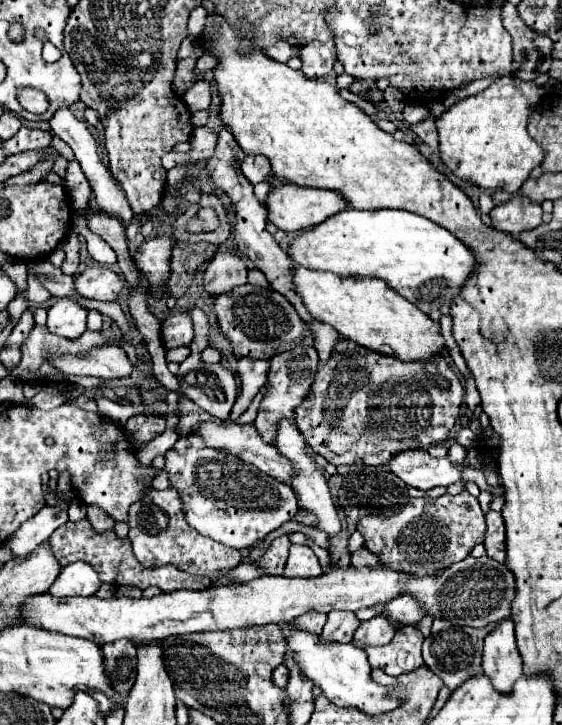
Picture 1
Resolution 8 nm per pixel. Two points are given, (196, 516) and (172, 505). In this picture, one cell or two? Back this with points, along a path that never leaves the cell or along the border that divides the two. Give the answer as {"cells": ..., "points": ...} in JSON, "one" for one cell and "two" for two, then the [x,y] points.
{"cells":"two","points":[[171,487],[178,490],[180,498],[183,500],[186,522],[195,531],[224,545]]}

